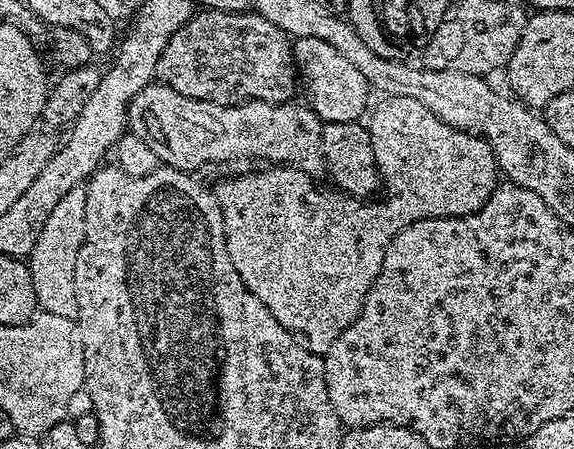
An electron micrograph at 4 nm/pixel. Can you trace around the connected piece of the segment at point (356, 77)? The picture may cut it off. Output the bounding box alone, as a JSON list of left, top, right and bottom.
[294,37,371,123]

